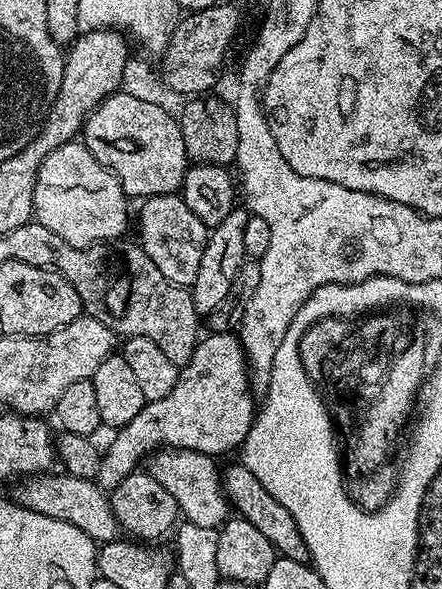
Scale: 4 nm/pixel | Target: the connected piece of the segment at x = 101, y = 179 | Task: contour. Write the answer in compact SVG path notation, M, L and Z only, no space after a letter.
M70 142L51 150L51 154L43 158L33 182L33 215L36 223L47 226L47 230L59 234L63 242L71 242L71 246L76 248L120 241L129 220L131 224L128 203L130 204L130 201L123 186L115 178L113 171L99 163L95 154L91 154L91 150L87 150L81 142Z

